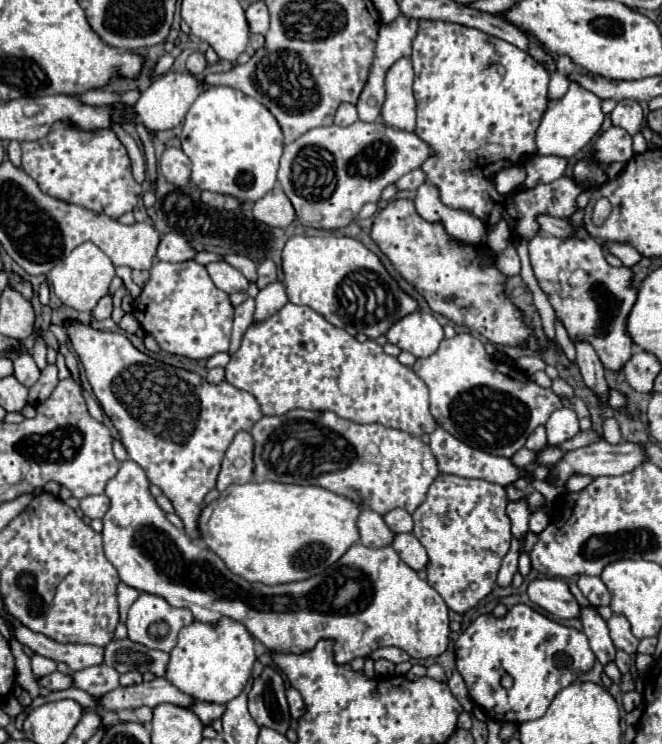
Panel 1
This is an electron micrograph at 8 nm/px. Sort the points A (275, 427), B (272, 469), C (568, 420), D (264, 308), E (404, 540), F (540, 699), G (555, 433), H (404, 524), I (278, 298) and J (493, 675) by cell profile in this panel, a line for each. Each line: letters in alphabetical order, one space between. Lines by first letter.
A B
C G
D I
E
F J
H

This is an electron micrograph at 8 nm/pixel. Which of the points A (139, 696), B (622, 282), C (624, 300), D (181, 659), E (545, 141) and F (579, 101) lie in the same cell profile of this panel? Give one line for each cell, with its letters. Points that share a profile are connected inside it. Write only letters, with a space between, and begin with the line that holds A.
A
B C
D
E F

